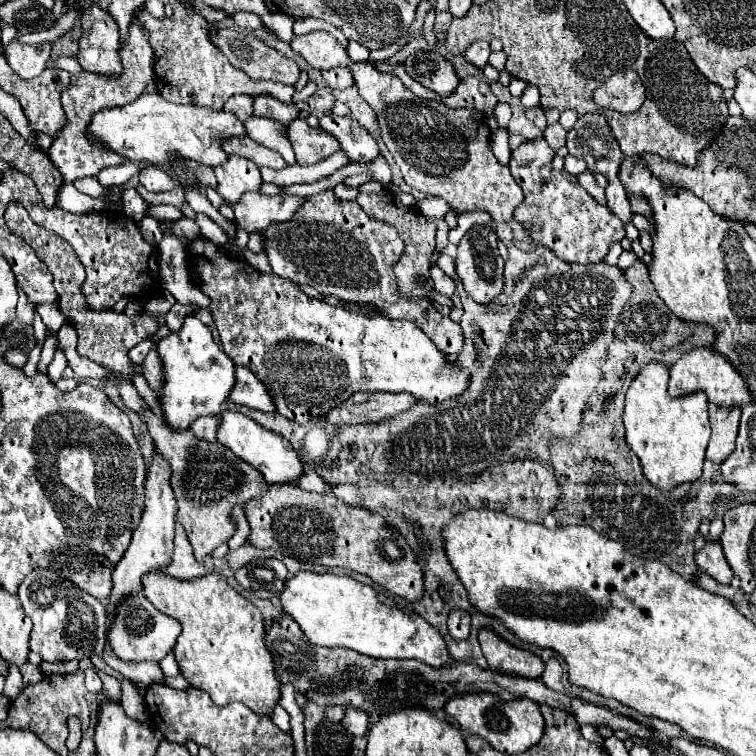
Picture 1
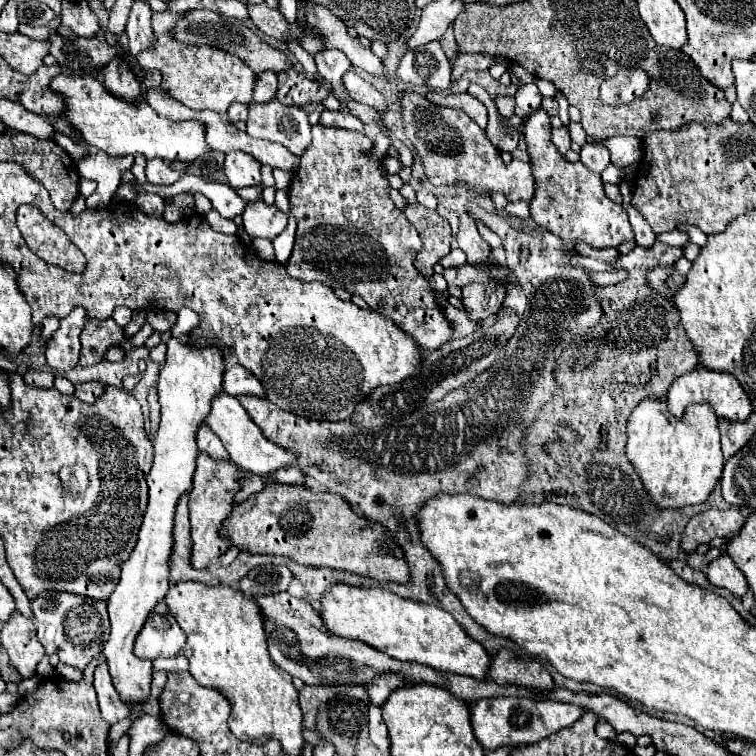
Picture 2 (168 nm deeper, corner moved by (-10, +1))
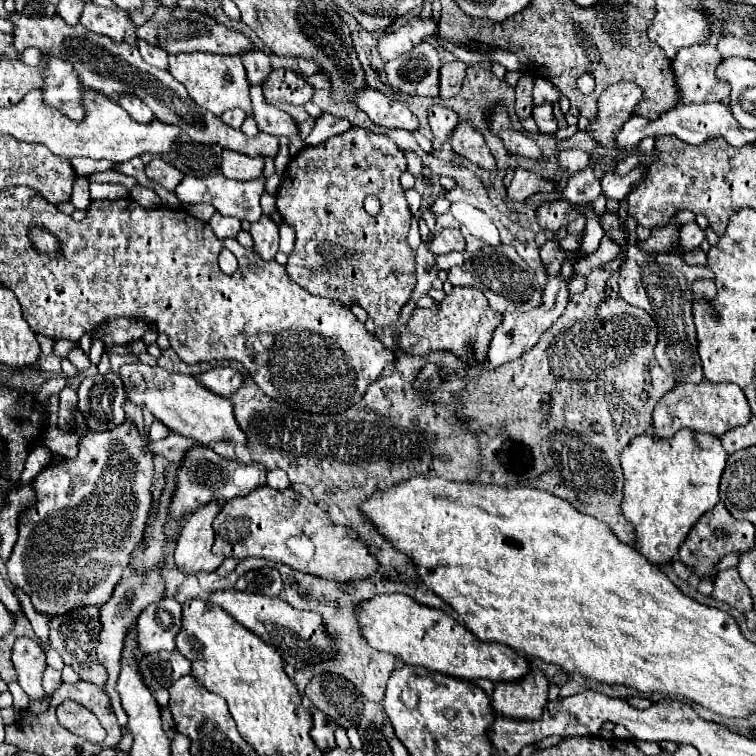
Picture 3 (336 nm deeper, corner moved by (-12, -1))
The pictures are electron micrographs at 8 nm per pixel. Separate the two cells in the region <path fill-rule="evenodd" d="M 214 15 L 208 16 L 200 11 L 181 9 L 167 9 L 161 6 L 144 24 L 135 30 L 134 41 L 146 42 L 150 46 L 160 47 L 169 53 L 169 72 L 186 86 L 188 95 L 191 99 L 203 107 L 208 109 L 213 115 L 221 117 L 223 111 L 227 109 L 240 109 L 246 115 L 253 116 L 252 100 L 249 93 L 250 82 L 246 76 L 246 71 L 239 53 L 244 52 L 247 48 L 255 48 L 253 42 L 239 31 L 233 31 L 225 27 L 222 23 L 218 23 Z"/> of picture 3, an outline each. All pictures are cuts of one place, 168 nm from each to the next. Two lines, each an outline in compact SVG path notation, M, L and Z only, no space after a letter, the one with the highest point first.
M161 6L151 19L137 27L134 41L160 47L169 54L209 52L220 55L239 55L247 48L255 48L253 42L244 34L228 29L215 19L214 15L208 16L200 11L187 11L180 7L171 10Z
M209 52L169 54L169 72L186 86L191 99L221 117L227 109L240 109L253 116L252 100L249 93L250 82L239 55L220 55Z

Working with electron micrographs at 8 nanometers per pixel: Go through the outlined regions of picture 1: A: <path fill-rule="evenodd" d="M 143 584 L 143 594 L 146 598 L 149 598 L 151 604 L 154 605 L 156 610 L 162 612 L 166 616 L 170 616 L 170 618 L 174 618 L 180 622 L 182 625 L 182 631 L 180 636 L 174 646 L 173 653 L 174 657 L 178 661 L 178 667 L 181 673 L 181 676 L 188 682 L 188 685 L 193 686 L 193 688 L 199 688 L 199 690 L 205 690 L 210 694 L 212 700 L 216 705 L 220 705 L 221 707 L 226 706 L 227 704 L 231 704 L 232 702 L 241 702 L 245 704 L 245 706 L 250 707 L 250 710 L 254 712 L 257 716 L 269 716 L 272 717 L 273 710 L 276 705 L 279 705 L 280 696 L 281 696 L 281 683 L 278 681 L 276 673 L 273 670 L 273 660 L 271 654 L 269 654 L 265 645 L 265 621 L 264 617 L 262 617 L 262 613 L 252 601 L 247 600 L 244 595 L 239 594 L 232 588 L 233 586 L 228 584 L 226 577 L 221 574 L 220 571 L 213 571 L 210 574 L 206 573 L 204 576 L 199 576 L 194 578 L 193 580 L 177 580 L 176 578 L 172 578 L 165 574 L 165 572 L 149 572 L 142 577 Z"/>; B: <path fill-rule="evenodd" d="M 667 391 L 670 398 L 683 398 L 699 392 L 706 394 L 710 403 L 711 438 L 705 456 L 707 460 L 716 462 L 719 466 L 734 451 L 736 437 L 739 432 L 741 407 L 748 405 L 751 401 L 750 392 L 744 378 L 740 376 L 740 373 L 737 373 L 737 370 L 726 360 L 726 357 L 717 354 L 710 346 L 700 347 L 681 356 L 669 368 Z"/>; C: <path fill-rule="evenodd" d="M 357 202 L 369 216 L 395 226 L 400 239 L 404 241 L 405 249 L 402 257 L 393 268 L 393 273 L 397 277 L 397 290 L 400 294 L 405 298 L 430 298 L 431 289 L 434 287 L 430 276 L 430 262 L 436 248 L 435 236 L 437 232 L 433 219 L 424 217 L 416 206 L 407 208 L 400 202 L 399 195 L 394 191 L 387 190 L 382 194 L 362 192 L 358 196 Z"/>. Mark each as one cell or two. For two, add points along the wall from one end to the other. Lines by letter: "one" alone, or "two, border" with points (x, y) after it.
A: one
B: two, border (710, 404), (725, 407), (740, 407)
C: one

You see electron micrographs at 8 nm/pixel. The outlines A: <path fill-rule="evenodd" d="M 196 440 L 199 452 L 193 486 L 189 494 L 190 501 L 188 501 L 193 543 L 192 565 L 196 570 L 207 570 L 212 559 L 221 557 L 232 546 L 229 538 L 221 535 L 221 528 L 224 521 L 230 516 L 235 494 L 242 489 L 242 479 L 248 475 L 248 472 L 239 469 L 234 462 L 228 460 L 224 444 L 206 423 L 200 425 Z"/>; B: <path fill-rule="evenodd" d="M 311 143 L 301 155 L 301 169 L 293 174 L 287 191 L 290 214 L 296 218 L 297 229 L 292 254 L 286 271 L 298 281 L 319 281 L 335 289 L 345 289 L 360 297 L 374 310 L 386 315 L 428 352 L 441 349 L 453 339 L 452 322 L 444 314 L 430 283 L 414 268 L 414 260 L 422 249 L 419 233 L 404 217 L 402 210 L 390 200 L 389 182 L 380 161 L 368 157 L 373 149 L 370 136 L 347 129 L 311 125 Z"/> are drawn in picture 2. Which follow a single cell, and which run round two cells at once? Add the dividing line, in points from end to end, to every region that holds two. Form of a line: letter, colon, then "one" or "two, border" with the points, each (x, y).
A: two, border (199, 452), (205, 452), (217, 459), (227, 459)
B: one

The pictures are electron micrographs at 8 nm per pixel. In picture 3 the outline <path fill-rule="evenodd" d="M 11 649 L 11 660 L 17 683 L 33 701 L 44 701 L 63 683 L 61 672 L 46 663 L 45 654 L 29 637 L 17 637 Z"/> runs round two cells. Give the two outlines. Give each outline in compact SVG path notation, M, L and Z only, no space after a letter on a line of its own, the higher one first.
M17 637L11 649L11 660L17 673L17 683L33 701L50 696L43 689L42 674L46 668L45 654L37 642L29 637Z
M46 664L46 668L43 669L42 674L43 689L47 693L51 693L56 688L58 688L61 683L63 683L63 680L61 679L61 672L56 671L54 667L51 667L50 665Z

